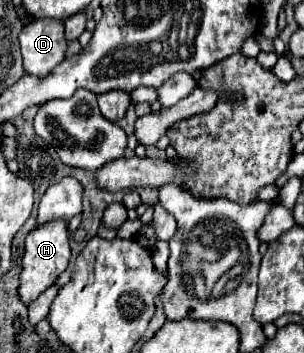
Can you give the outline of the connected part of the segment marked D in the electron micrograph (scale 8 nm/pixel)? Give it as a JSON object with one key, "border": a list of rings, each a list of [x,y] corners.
{"border":[[[36,19],[24,27],[18,39],[28,75],[48,77],[66,57],[64,23],[58,19]]]}

